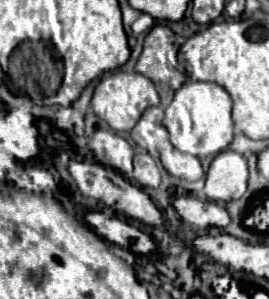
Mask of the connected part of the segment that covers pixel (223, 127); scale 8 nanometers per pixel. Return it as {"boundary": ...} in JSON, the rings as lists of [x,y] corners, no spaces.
{"boundary":[[[186,82],[174,94],[174,100],[166,108],[164,126],[170,132],[170,142],[180,152],[192,154],[196,158],[216,156],[226,150],[234,140],[234,122],[232,122],[232,98],[230,94],[212,82]]]}

